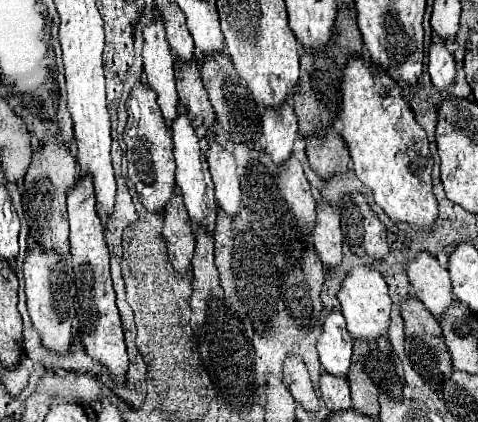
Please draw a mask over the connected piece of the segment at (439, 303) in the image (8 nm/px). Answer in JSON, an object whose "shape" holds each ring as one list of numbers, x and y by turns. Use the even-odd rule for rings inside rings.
{"shape":[[421,252,409,264,407,274,415,296,437,320,441,320,447,314,447,308,451,308,455,302,449,272,441,268,441,264,431,254]]}

